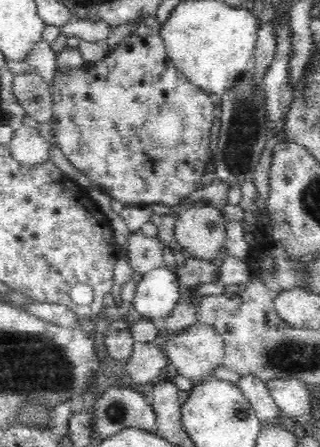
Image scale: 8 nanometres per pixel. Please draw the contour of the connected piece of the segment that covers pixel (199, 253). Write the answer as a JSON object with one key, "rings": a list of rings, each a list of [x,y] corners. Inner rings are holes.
{"rings":[[[197,204],[178,213],[174,221],[174,242],[188,257],[213,261],[225,247],[226,221],[218,210]]]}

